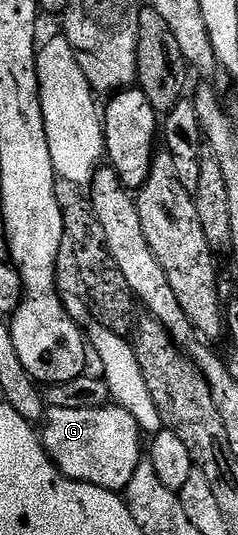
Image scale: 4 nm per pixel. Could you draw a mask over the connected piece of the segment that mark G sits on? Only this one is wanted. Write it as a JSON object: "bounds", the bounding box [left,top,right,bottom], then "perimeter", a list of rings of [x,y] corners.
{"bounds":[40,405,144,492],"perimeter":[[[119,405],[96,409],[49,408],[40,427],[40,438],[60,473],[109,491],[125,492],[132,473],[136,473],[136,465],[144,459],[144,434],[132,414]]]}

